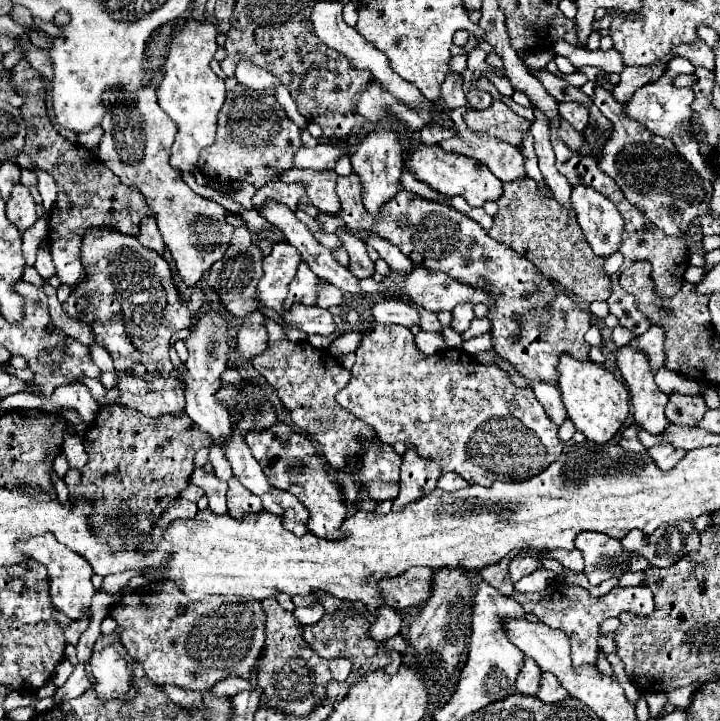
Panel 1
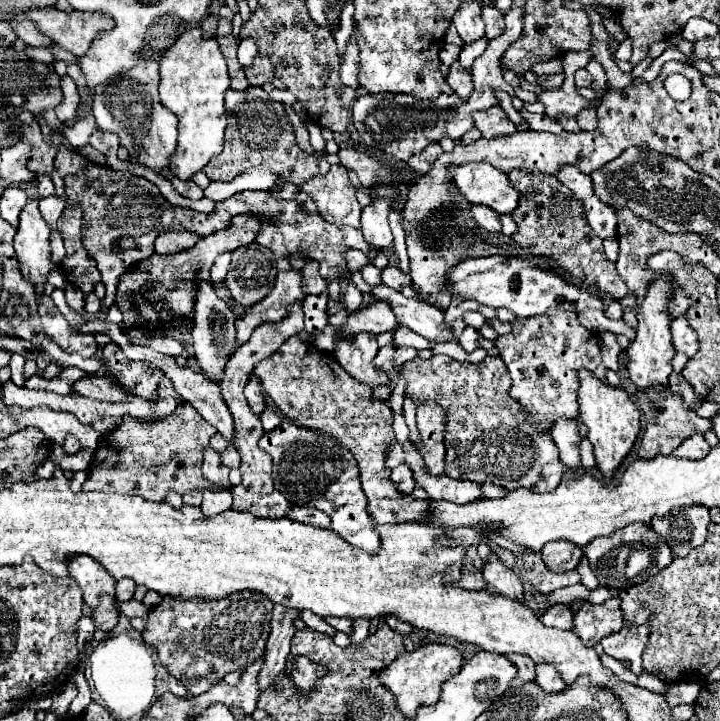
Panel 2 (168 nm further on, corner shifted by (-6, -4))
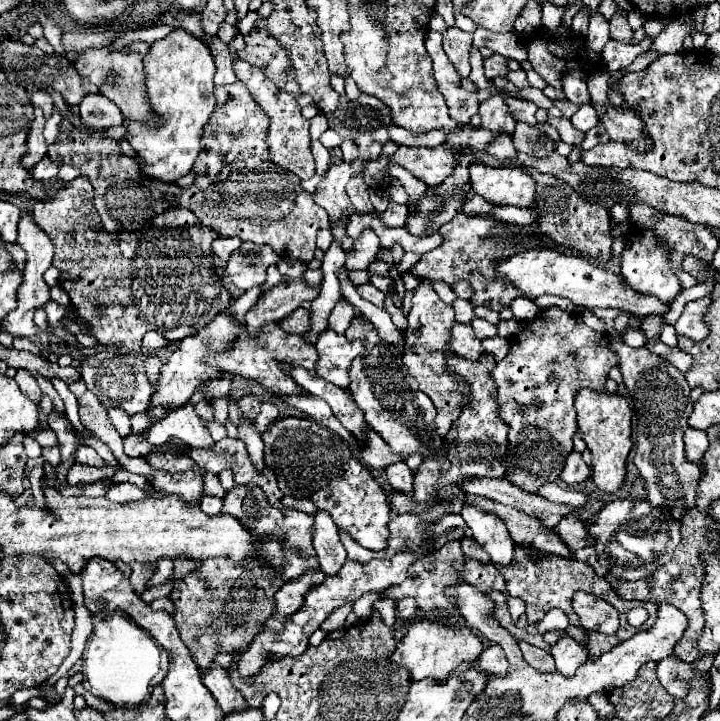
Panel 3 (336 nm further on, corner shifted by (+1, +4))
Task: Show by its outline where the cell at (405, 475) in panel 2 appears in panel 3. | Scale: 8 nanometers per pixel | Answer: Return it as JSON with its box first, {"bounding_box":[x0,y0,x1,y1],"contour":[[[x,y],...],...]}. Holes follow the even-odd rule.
{"bounding_box":[386,461,414,495],"contour":[[[398,461],[398,463],[390,465],[386,469],[386,479],[396,491],[408,491],[408,495],[412,495],[412,491],[414,491],[414,487],[412,487],[414,475],[412,475],[412,471],[408,469],[408,465],[404,461]]]}

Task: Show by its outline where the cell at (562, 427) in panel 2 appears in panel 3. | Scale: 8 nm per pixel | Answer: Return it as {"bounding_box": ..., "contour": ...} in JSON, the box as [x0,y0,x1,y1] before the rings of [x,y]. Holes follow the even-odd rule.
{"bounding_box":[560,451,590,487],"contour":[[[572,451],[572,453],[568,455],[568,459],[566,459],[564,471],[562,471],[562,475],[560,475],[562,483],[566,483],[566,485],[574,487],[574,485],[578,485],[578,483],[586,481],[588,477],[590,477],[590,467],[582,461],[580,453]]]}

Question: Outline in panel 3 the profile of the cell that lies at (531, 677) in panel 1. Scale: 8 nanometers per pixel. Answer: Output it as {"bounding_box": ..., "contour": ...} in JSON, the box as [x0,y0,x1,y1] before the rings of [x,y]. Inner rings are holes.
{"bounding_box":[478,645,508,675],"contour":[[[490,645],[484,649],[484,653],[478,659],[478,667],[484,673],[492,673],[492,675],[504,675],[508,671],[508,661],[504,657],[504,651],[500,645]]]}

